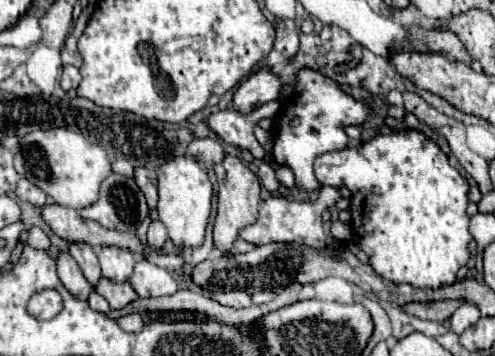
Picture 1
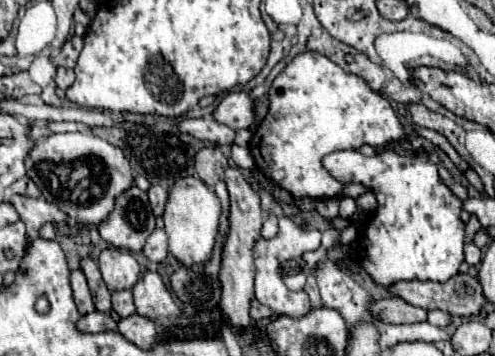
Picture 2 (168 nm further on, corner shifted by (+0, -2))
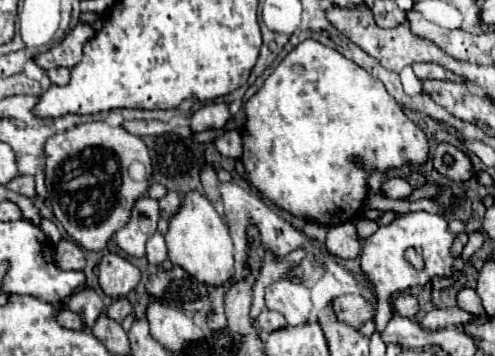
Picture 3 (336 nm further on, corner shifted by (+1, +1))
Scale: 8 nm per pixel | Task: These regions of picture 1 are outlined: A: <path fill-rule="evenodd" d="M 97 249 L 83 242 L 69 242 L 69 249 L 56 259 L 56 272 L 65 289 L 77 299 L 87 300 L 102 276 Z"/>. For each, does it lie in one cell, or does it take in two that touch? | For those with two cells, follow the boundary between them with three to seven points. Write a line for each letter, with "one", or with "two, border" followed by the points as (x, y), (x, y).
A: two, border (68, 251), (84, 277), (93, 286)

